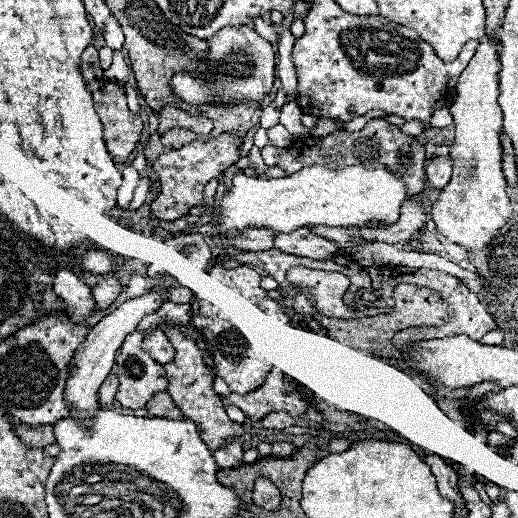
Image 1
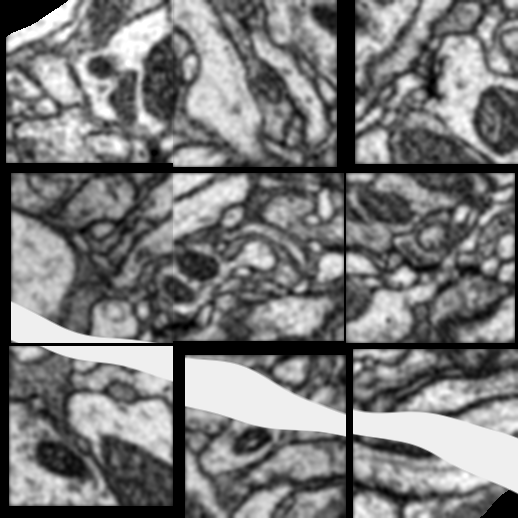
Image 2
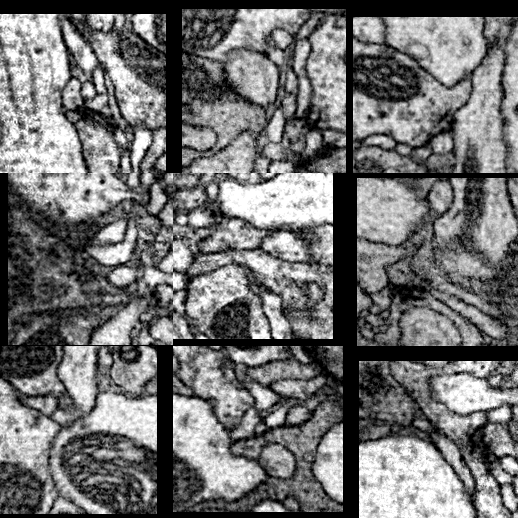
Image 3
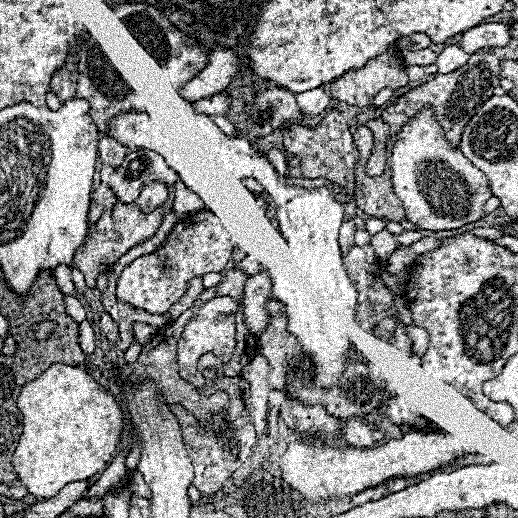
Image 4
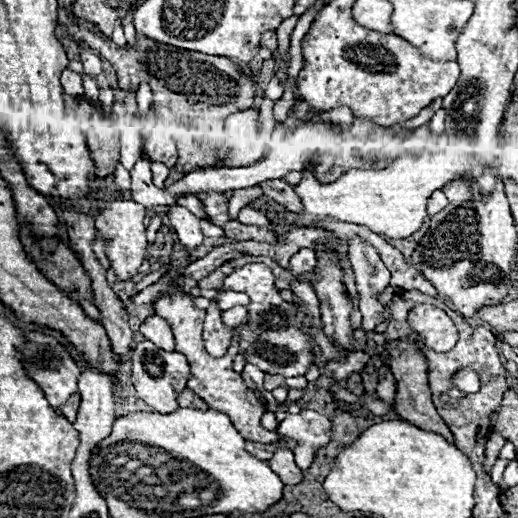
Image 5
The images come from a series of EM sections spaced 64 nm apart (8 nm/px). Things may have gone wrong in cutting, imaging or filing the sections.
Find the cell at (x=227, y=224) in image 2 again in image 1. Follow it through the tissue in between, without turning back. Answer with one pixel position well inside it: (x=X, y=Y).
(x=305, y=244)

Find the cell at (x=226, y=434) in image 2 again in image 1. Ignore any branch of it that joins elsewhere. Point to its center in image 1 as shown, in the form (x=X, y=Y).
(x=140, y=379)

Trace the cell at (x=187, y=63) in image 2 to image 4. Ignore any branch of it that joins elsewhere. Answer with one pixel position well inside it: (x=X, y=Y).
(x=356, y=434)

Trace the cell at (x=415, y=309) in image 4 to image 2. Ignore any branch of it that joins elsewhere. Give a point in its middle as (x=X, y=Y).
(x=328, y=30)

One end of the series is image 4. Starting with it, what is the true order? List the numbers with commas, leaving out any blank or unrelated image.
4, 1, 3, 5, 2

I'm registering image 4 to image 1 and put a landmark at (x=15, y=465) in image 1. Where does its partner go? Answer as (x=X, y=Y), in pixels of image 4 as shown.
(x=37, y=74)

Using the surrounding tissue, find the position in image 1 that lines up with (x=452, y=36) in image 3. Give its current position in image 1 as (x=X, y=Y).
(x=452, y=6)

